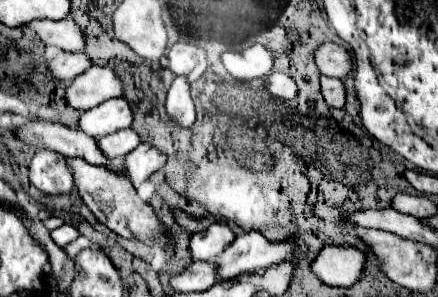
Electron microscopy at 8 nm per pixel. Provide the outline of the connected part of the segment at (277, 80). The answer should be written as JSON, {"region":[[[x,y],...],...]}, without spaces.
{"region":[[[270,74],[266,80],[266,90],[282,100],[294,100],[298,96],[296,92],[296,80],[288,74]]]}

